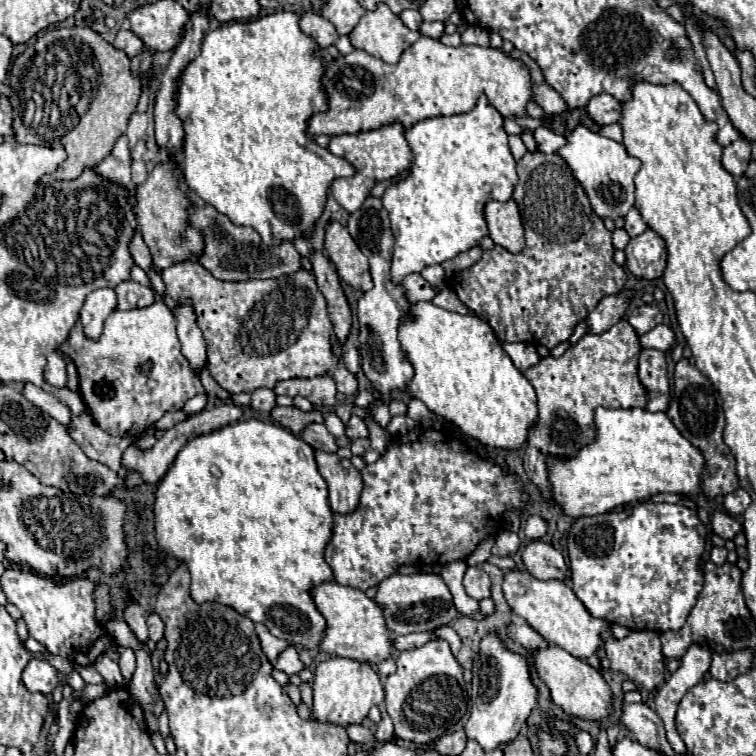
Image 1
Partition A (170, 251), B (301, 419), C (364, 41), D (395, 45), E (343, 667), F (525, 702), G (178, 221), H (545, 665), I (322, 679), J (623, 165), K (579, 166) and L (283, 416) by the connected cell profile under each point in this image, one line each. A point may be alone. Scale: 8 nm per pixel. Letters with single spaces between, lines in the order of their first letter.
A G
B L
C D
E I
F
H
J K

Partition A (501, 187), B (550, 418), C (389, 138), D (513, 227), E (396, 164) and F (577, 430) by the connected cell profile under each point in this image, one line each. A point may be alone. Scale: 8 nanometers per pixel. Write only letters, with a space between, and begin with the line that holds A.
A
B F
C E
D

